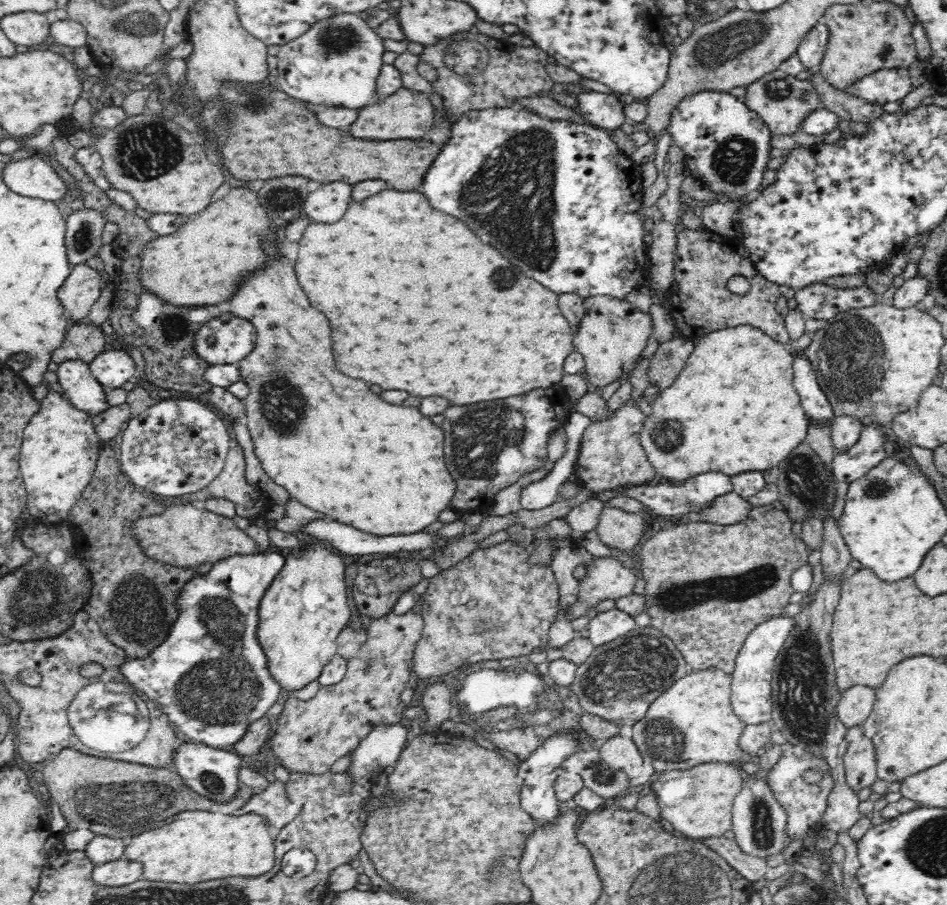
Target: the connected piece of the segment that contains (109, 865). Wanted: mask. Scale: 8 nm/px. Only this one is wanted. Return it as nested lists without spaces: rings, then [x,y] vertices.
[[[126,859],[105,862],[95,865],[93,868],[92,879],[98,885],[108,885],[108,887],[121,887],[136,882],[143,878],[142,863]]]

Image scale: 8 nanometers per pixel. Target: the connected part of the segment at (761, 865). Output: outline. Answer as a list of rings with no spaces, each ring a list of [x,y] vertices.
[[[712,837],[710,840],[704,840],[710,849],[715,850],[724,860],[739,872],[744,878],[754,882],[762,880],[769,865],[762,857],[750,855],[736,843],[736,839],[728,839],[725,837]]]

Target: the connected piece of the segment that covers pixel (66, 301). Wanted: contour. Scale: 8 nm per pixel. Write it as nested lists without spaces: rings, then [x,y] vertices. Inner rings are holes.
[[[86,263],[73,265],[70,276],[58,290],[58,298],[70,318],[79,323],[87,321],[92,304],[100,298],[101,274]]]

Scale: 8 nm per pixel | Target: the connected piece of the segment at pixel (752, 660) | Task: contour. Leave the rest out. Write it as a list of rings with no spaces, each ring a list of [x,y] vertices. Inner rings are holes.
[[[778,615],[765,620],[755,626],[746,637],[742,648],[735,658],[734,670],[731,672],[731,705],[734,712],[746,725],[762,724],[770,722],[772,718],[773,700],[772,676],[774,675],[774,662],[784,642],[790,638],[794,630],[794,617]]]

